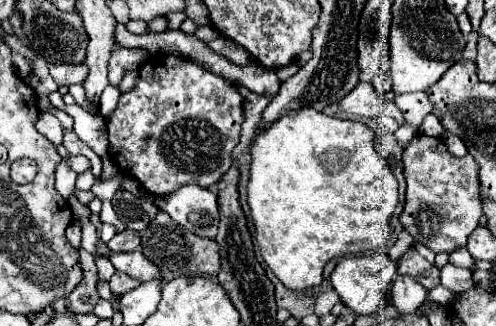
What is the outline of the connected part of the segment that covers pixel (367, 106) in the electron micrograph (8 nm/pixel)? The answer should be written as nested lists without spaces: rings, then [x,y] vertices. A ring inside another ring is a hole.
[[[363,81],[357,83],[357,87],[339,101],[339,107],[357,117],[377,117],[377,115],[385,113],[385,115],[395,117],[397,121],[401,119],[401,113],[395,107],[395,103],[381,105],[379,93],[375,91],[375,87],[371,83],[363,83]]]

